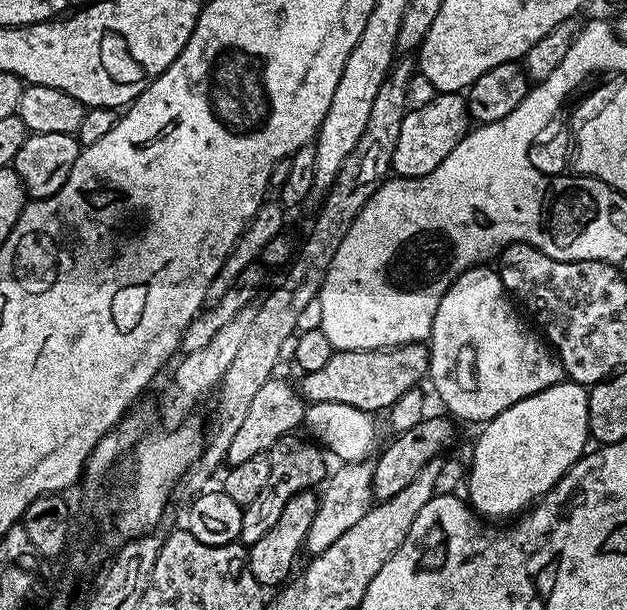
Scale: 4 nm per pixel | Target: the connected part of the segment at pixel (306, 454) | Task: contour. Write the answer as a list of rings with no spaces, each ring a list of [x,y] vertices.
[[[289,434],[274,442],[274,446],[268,449],[266,455],[270,462],[270,482],[266,490],[262,490],[262,494],[254,498],[254,502],[243,505],[242,534],[239,543],[251,546],[258,542],[258,538],[270,534],[270,530],[278,522],[278,517],[282,515],[282,510],[286,510],[286,502],[290,502],[294,494],[315,489],[325,483],[330,472],[330,467],[328,468],[327,462],[324,461],[325,453],[319,443],[308,440],[303,440],[300,434]]]

